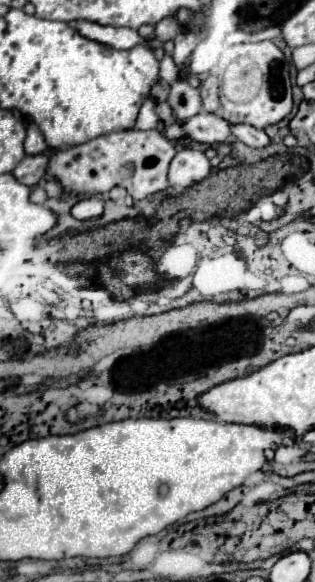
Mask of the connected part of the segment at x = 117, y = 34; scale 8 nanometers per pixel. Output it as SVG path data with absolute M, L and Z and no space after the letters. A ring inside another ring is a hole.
M72 20L68 22L74 30L80 32L80 36L94 40L98 44L116 48L116 50L132 50L134 46L142 44L150 48L150 38L144 38L134 28L122 28L122 26L102 26L88 20Z

